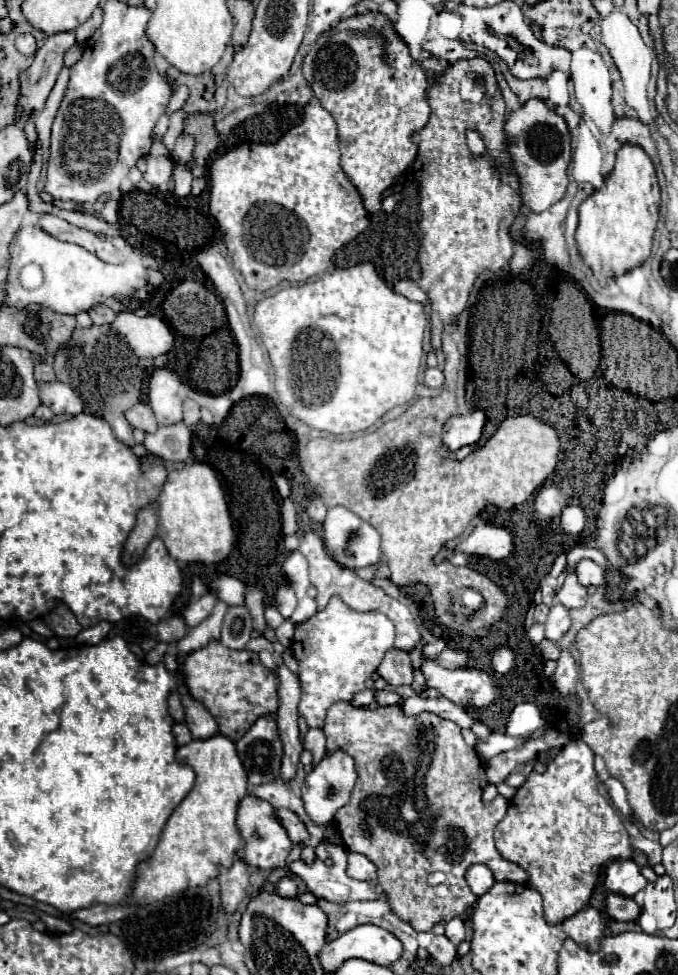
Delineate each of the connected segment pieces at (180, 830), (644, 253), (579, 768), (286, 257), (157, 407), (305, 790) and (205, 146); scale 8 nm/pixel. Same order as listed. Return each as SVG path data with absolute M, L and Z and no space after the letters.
M223 735L191 741L189 745L177 749L177 761L181 765L189 765L195 771L197 781L191 793L165 823L153 855L137 865L135 881L129 893L131 905L155 903L189 887L205 887L209 879L217 877L219 867L233 865L235 853L241 847L237 807L247 795L247 773L239 761L235 745Z
M623 145L605 187L595 191L579 207L577 249L601 285L647 261L659 215L659 185L651 159L637 145Z
M569 741L557 753L557 757L545 773L529 775L529 779L519 787L517 795L511 799L507 815L495 827L495 847L499 855L511 863L517 863L521 869L529 873L531 887L539 891L543 897L545 921L549 925L563 923L563 919L573 917L587 905L603 865L607 865L613 859L629 859L633 853L625 825L621 823L613 807L607 803L607 799L599 795L593 759L595 753L589 749L585 741Z
M315 99L305 107L305 119L303 119L303 123L299 123L297 127L293 127L291 131L287 131L279 141L275 141L275 143L251 144L243 142L237 147L228 149L219 155L211 163L211 167L209 167L209 181L211 181L209 211L215 217L219 229L223 231L223 243L227 247L227 253L233 259L233 267L237 267L241 271L245 283L251 289L255 289L255 291L269 291L269 289L277 287L281 281L305 281L305 279L309 279L313 275L325 273L333 265L333 255L337 253L337 249L341 249L345 243L353 241L359 233L363 233L369 227L369 213L367 213L367 209L363 211L363 201L359 197L359 191L347 179L347 175L343 173L343 169L339 165L339 139L337 139L335 119Z
M159 369L151 375L149 403L153 407L159 425L175 425L183 421L181 411L183 399L179 395L179 387L181 387L179 377L167 369Z
M335 751L335 753L325 755L321 759L321 763L305 777L303 787L301 787L301 799L303 799L303 805L305 805L305 811L307 811L309 819L315 825L321 825L321 827L331 825L337 809L347 805L347 801L351 797L351 791L353 791L353 785L355 785L355 779L357 779L355 761L347 753Z
M193 113L185 119L183 133L195 139L195 149L193 149L193 159L189 161L189 169L193 177L201 177L207 169L211 153L217 149L221 141L215 129L215 119L209 113Z

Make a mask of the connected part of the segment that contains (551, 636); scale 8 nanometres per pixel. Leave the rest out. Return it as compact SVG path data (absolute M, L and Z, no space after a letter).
M553 605L545 621L545 637L549 641L559 641L571 627L569 611L563 605Z

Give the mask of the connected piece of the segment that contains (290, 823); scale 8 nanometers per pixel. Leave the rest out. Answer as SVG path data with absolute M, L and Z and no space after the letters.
M277 809L275 811L275 817L285 827L287 835L289 835L289 839L293 843L301 843L301 841L307 841L309 839L309 833L307 833L305 825L299 821L299 817L293 811L289 811L289 809Z

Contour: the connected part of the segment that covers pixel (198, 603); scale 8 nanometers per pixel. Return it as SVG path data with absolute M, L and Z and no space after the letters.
M209 593L203 595L201 599L195 599L189 603L189 607L183 611L183 619L189 627L199 625L203 619L207 619L213 611L213 603L209 603Z

